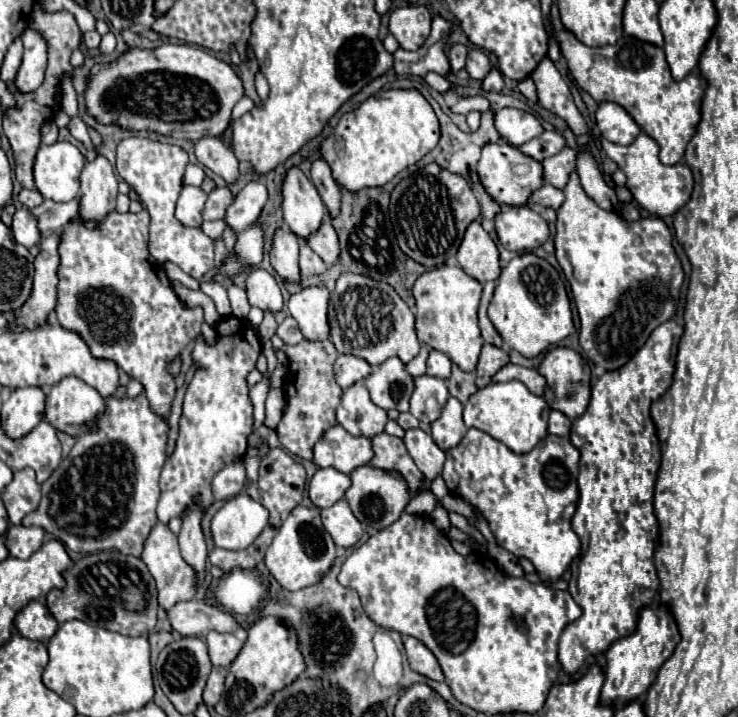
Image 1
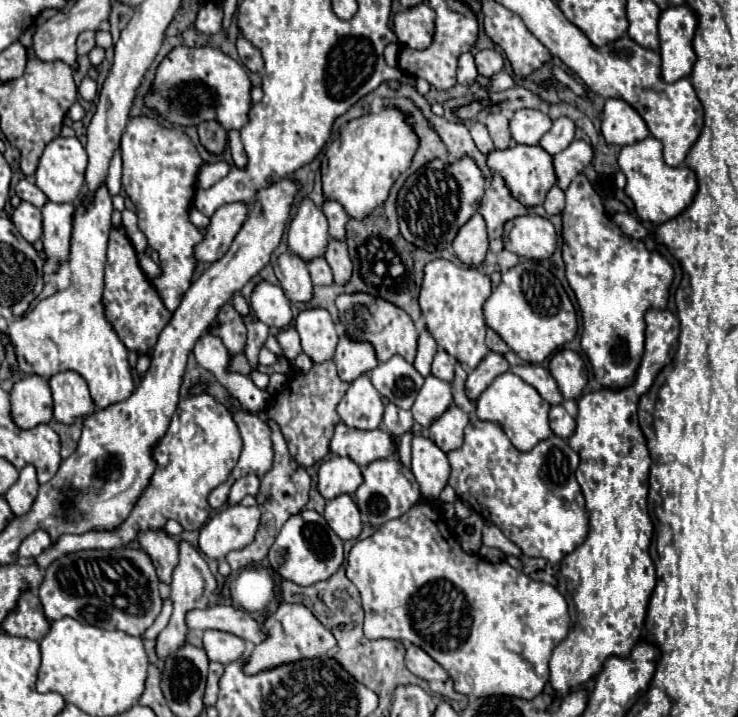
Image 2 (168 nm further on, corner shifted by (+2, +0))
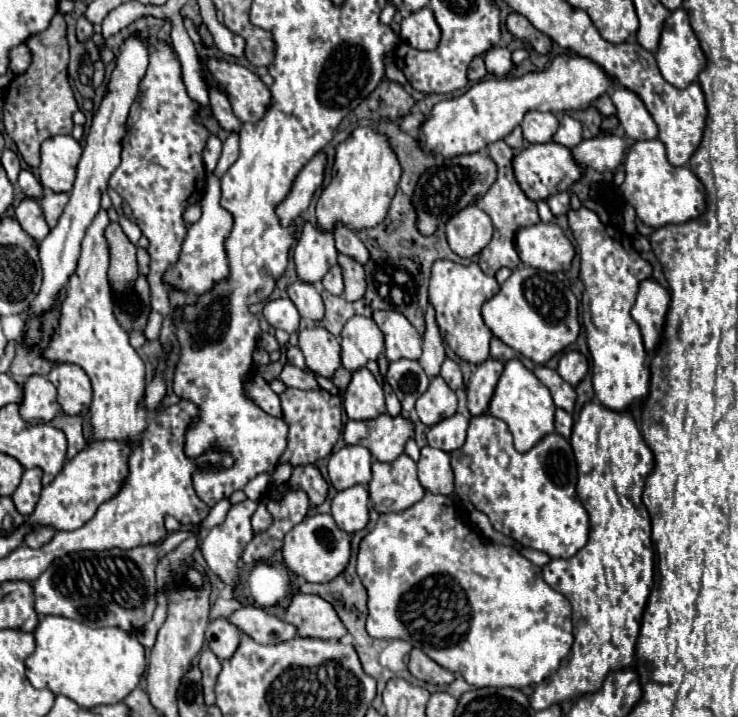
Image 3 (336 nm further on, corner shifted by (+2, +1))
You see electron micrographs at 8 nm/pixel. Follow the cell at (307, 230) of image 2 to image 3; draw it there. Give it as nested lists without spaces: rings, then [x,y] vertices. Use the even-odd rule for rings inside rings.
[[[305,223],[303,231],[297,239],[293,261],[297,267],[297,275],[305,283],[317,283],[323,279],[325,271],[337,263],[337,249],[333,241],[333,233],[321,231],[319,225]]]

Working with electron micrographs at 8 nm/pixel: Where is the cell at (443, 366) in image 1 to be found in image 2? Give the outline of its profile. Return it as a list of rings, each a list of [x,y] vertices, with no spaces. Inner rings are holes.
[[[439,348],[437,354],[435,354],[431,374],[441,378],[441,380],[445,380],[445,382],[453,382],[453,364],[449,360],[449,354],[443,348]]]

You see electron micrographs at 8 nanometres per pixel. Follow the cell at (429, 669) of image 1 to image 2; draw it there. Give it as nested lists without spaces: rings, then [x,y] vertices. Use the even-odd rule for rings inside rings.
[[[407,644],[405,664],[407,664],[407,670],[411,670],[415,676],[419,676],[427,682],[431,682],[431,680],[447,682],[447,678],[449,678],[449,674],[427,652],[423,652],[419,646],[413,646],[413,644]]]

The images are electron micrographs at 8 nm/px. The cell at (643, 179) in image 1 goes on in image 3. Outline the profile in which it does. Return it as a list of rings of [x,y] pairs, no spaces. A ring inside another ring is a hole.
[[[659,139],[635,141],[625,155],[625,181],[621,193],[635,207],[637,217],[649,227],[685,223],[705,211],[705,187],[689,167],[673,167],[665,157],[665,145]]]

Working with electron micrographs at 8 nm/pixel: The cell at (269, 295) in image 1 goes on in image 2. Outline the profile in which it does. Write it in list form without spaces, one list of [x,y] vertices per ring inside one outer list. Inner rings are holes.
[[[269,282],[257,284],[251,296],[251,310],[263,324],[275,326],[279,330],[287,328],[293,322],[293,312],[287,296],[279,286]]]

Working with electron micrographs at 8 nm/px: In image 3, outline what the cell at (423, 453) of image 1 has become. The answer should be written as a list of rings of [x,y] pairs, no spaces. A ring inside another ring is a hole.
[[[427,445],[421,449],[417,469],[419,469],[419,483],[423,485],[423,489],[437,495],[453,493],[453,471],[449,465],[449,453]]]

